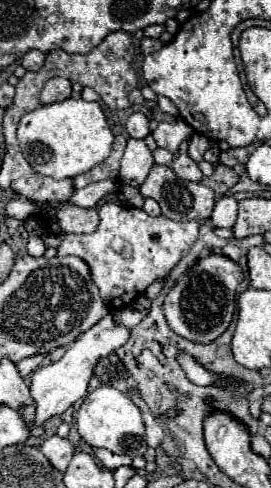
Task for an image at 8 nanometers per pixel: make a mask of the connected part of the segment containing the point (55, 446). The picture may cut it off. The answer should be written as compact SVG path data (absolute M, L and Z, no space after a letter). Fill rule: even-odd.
M50 436L44 440L44 444L40 446L40 450L44 452L44 456L52 462L52 466L60 472L64 472L74 456L74 446L70 444L68 438L60 438L60 436Z

